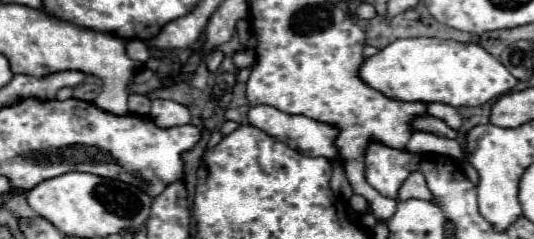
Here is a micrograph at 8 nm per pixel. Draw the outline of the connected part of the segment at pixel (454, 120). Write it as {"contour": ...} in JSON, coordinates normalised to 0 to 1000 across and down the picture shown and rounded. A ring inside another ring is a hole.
{"contour":[[[798,435],[798,469],[805,485],[816,485],[816,494],[831,502],[846,544],[858,544],[861,519],[865,519],[865,494],[861,494],[858,460],[839,444],[839,435]]]}

